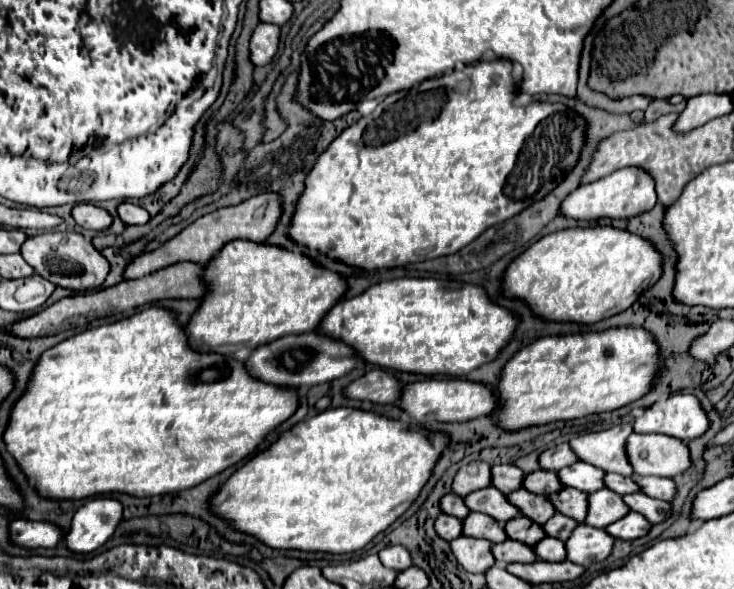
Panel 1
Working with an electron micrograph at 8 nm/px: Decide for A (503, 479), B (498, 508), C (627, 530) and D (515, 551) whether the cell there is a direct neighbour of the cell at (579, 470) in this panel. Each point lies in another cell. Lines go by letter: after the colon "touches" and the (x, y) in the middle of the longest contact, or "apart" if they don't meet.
A: apart
B: apart
C: apart
D: apart

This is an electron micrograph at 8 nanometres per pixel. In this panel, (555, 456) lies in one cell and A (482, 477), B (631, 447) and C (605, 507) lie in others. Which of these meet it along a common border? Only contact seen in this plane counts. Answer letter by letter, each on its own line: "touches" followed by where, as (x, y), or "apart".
A: apart
B: apart
C: apart

